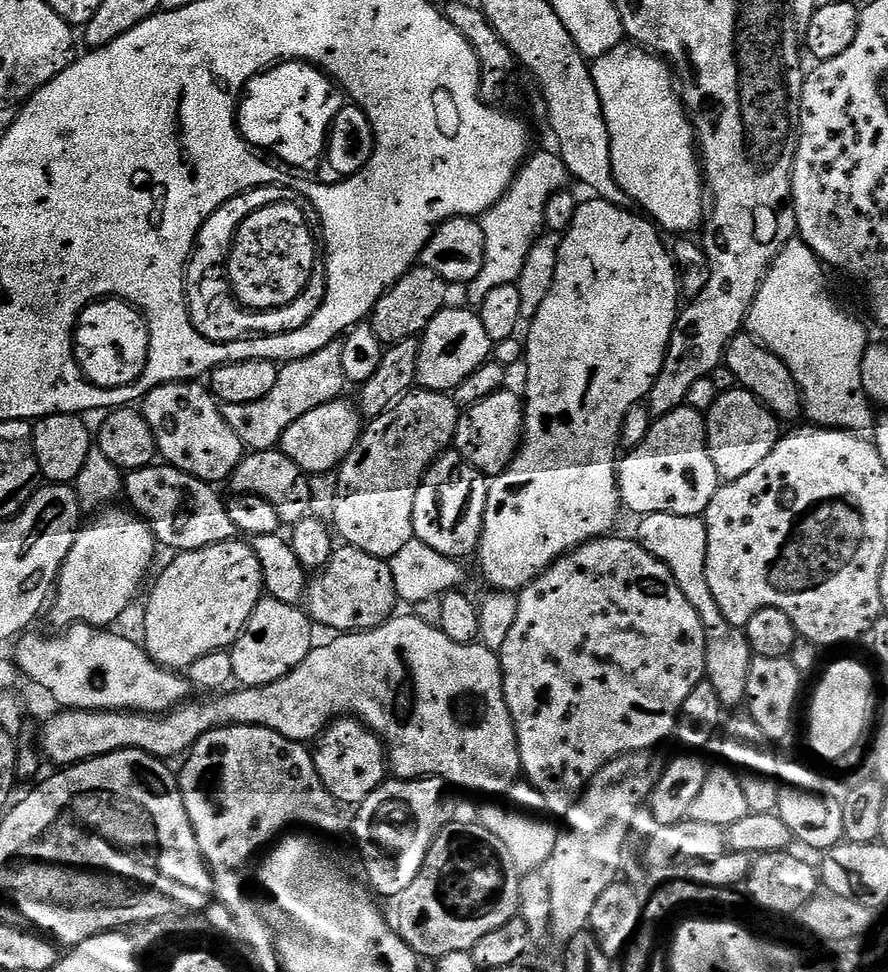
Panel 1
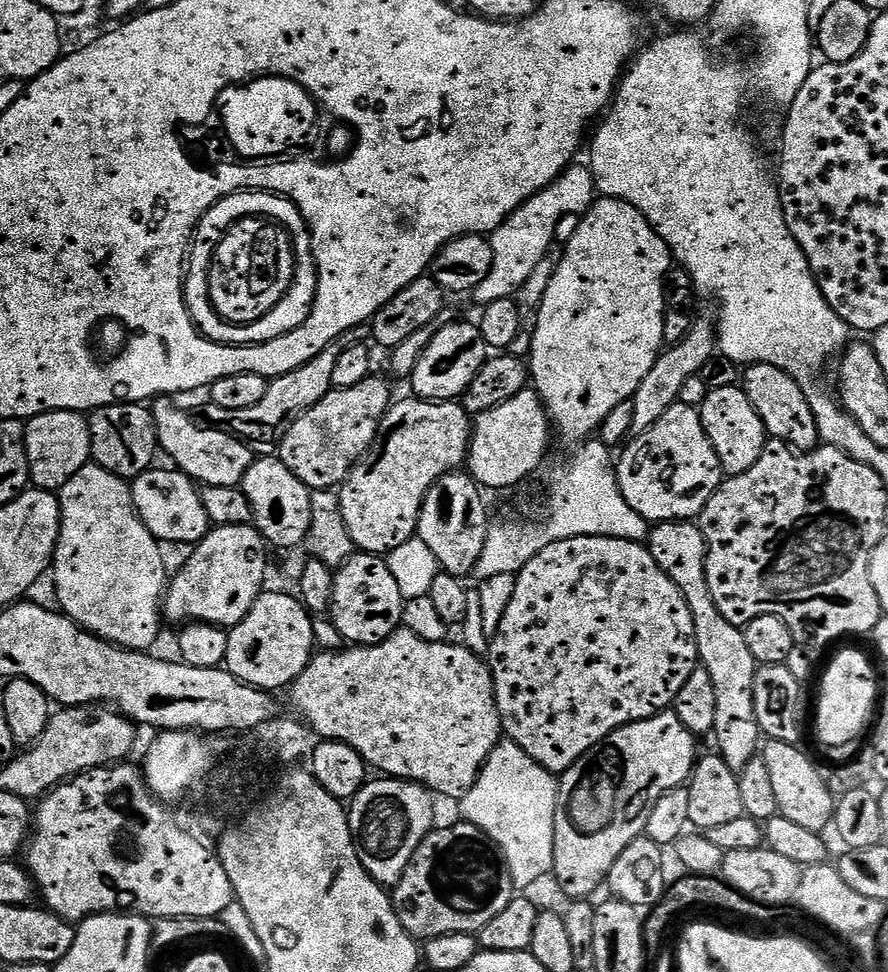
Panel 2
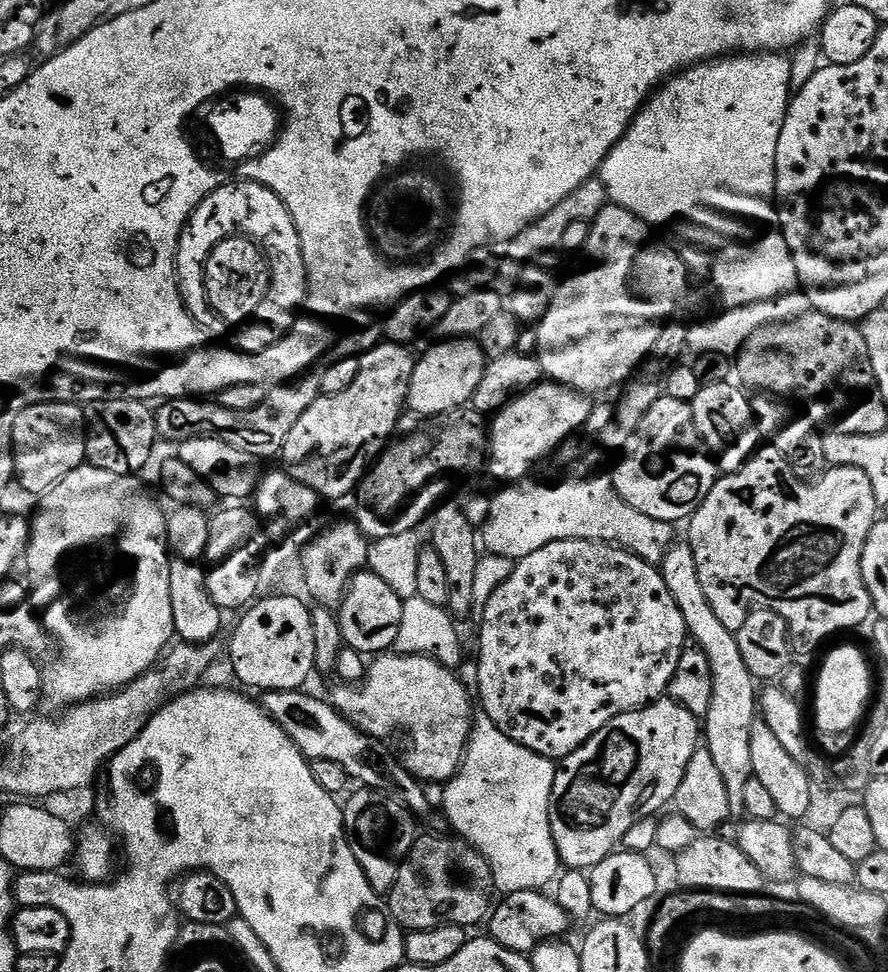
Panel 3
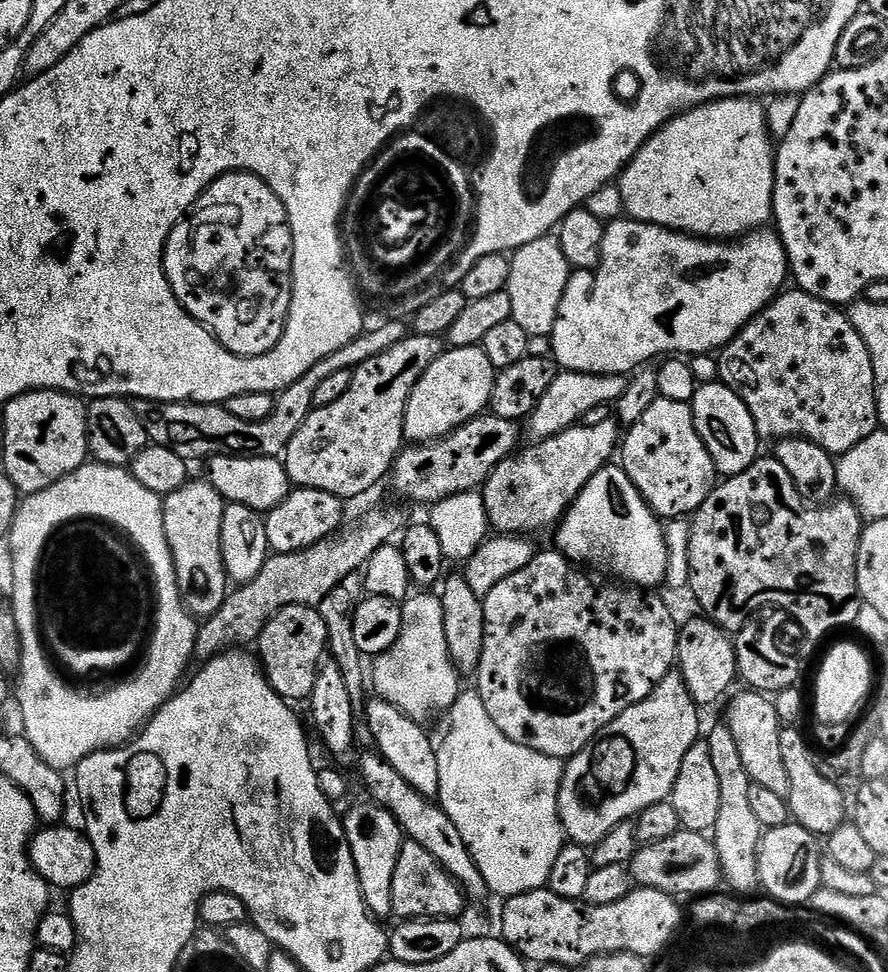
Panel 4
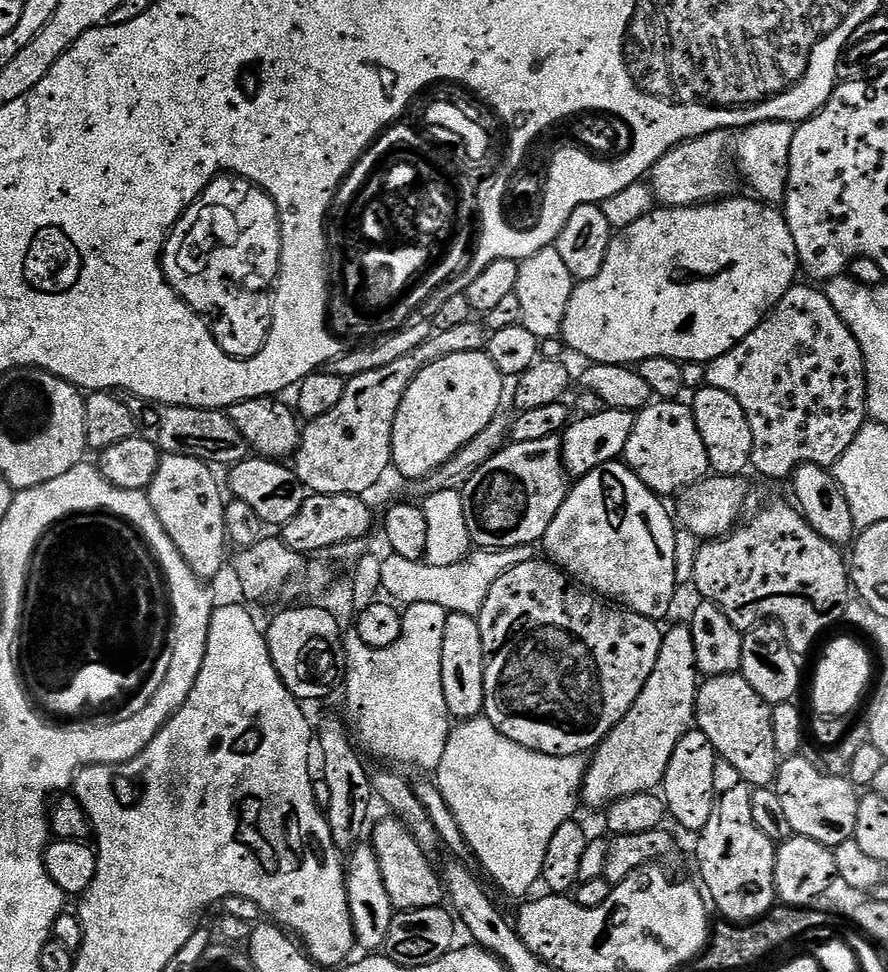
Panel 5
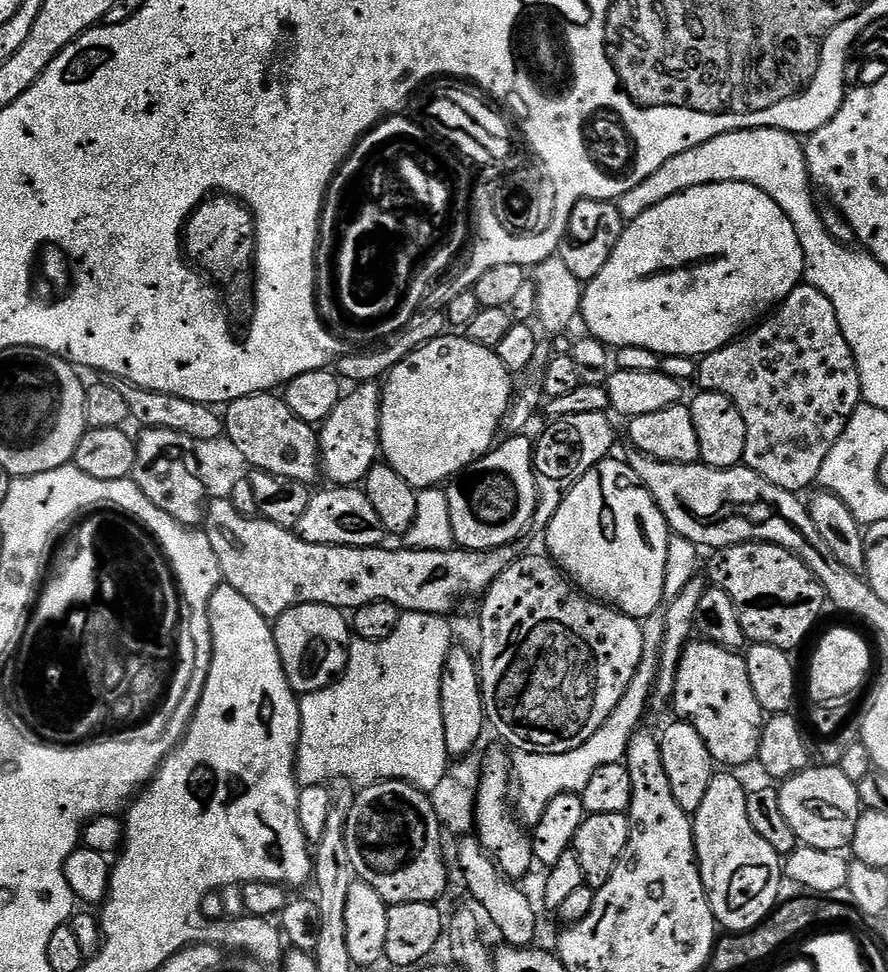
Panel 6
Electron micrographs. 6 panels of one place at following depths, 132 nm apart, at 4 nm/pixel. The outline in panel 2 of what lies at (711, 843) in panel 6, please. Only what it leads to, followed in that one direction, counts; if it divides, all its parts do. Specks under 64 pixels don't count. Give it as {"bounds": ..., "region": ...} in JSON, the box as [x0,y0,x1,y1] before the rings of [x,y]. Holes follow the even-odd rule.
{"bounds":[646,520,762,773],"region":[[[665,520],[657,523],[649,531],[646,547],[648,553],[654,558],[654,562],[662,566],[666,578],[670,578],[670,582],[678,586],[682,598],[686,598],[686,606],[690,606],[690,614],[694,618],[696,645],[700,651],[699,663],[714,681],[714,698],[718,702],[718,707],[714,710],[714,726],[711,735],[716,736],[716,744],[720,747],[717,748],[718,755],[724,759],[726,766],[730,766],[730,770],[739,773],[751,760],[757,759],[762,748],[762,733],[754,710],[754,678],[758,667],[754,654],[750,654],[749,648],[746,647],[743,631],[735,628],[730,622],[726,622],[726,618],[722,618],[722,610],[718,610],[718,606],[714,606],[714,598],[710,598],[710,586],[706,582],[708,547],[699,523],[687,520]]]}

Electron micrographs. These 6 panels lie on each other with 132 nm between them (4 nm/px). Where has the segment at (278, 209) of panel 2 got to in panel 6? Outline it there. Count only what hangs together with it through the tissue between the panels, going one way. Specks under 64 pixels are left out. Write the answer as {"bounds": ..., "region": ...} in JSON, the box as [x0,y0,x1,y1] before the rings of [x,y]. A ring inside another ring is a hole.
{"bounds":[182,194,256,284],"region":[[[217,194],[205,200],[204,203],[201,204],[200,207],[192,213],[192,216],[190,217],[190,219],[188,219],[188,227],[182,237],[182,244],[183,247],[186,249],[187,259],[191,261],[191,263],[195,265],[197,269],[203,270],[205,273],[207,273],[207,275],[211,277],[213,281],[219,282],[219,280],[225,280],[225,282],[228,284],[240,284],[243,282],[244,279],[247,278],[247,276],[249,279],[250,273],[253,271],[254,268],[254,261],[256,258],[256,219],[252,217],[251,210],[249,210],[248,207],[246,207],[246,205],[244,205],[244,203],[242,203],[241,201],[230,196]]]}

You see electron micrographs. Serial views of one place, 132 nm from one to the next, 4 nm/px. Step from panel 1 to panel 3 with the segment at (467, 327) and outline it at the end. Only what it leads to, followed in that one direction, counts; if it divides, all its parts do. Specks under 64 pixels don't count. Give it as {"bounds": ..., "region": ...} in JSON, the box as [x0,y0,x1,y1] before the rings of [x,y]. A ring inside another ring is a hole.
{"bounds":[407,339,486,418],"region":[[[475,339],[446,340],[443,344],[432,344],[429,352],[417,359],[416,369],[408,383],[407,407],[417,412],[417,417],[427,418],[440,416],[443,412],[452,412],[455,408],[465,407],[471,401],[474,390],[478,390],[478,382],[482,382],[486,357]]]}

